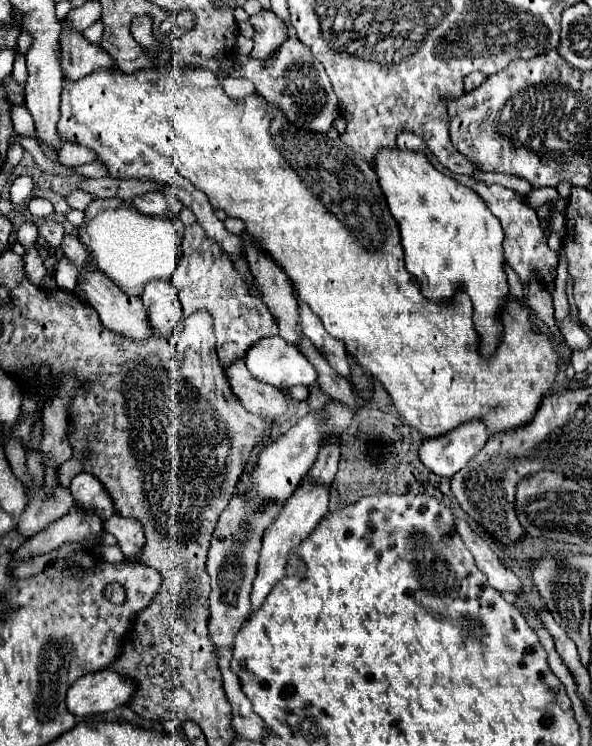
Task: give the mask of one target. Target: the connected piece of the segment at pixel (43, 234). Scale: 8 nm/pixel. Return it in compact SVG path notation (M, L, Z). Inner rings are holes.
M47 220L39 226L39 238L51 248L51 250L57 250L61 240L63 240L63 226L59 222L53 222L53 220Z

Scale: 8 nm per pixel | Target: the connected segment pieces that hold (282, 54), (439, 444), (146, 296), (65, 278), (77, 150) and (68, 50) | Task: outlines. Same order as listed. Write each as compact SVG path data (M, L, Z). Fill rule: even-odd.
M289 38L267 62L249 60L239 68L239 74L255 84L257 94L265 96L265 100L269 102L275 102L277 108L281 108L281 112L285 114L285 120L289 120L289 124L293 124L295 128L327 134L333 128L335 118L341 114L337 96L329 84L329 76L323 64L317 62L309 48L295 38Z
M469 420L439 438L425 440L419 458L437 476L451 478L485 446L487 440L489 428L485 420Z
M151 282L145 286L141 300L147 310L147 320L155 336L173 336L177 324L181 322L181 302L171 282Z
M62 257L55 271L55 280L58 288L73 291L77 284L77 266L67 258Z
M63 144L59 150L59 162L67 166L83 166L97 160L97 154L81 144Z
M65 30L61 38L61 68L63 76L69 80L81 80L91 72L105 68L115 70L115 60L101 46L91 44L83 38L81 32Z

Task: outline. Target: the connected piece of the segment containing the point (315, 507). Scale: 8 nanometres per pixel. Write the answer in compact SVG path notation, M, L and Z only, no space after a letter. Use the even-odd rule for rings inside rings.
M305 480L287 500L279 518L265 530L257 578L253 582L253 592L251 592L251 614L257 612L257 608L261 608L269 592L281 582L281 578L285 578L285 566L287 566L289 552L297 548L297 544L301 544L315 530L315 524L319 524L321 518L327 514L327 504L329 504L329 488L317 486L311 480Z

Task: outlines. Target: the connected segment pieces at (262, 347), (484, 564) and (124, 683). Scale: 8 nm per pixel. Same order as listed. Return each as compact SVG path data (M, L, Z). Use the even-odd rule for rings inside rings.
M283 338L259 340L247 352L245 364L257 380L281 390L299 384L309 386L317 380L317 372L309 360L295 344L287 344Z
M457 520L455 528L461 536L461 540L465 542L465 546L469 548L469 552L473 554L477 568L487 576L489 584L499 590L499 592L511 592L511 594L521 594L523 592L523 584L519 580L519 576L509 570L497 556L495 552L487 546L487 542L483 538L479 538L467 522Z
M99 670L81 676L67 690L67 710L75 718L85 718L89 714L109 712L129 700L135 686L113 670Z

